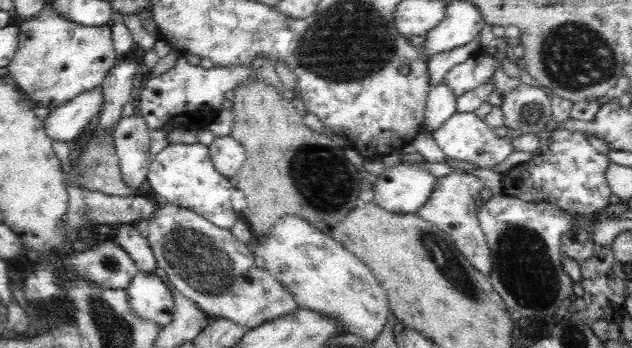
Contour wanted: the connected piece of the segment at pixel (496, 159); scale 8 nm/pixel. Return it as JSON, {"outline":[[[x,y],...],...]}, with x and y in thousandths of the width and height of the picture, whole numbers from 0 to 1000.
{"outline":[[[718,322],[693,374],[684,379],[684,388],[693,422],[699,428],[703,448],[712,454],[712,460],[745,466],[755,483],[778,483],[801,460],[801,451],[813,434],[809,408],[816,382],[804,385],[805,414],[801,422],[799,399],[785,394],[780,368],[769,359],[750,322]]]}

